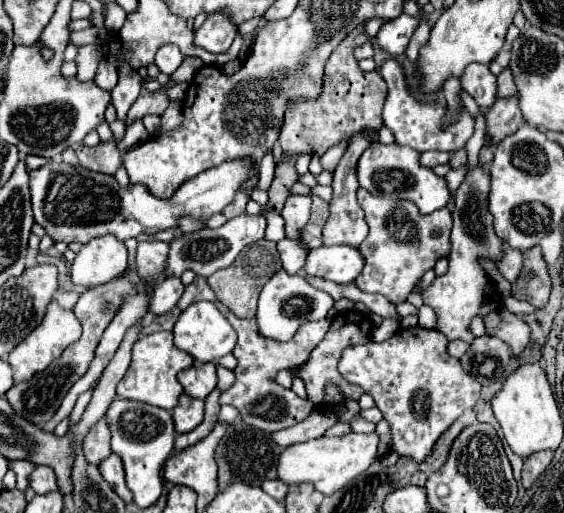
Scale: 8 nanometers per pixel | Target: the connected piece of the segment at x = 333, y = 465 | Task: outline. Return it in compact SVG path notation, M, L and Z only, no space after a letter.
M350 432L340 438L316 438L302 444L288 446L280 454L278 462L278 478L286 484L300 484L300 482L312 482L314 488L326 496L334 494L342 486L346 486L350 480L360 476L376 458L378 458L378 444L380 436L378 432L370 434L356 434Z

